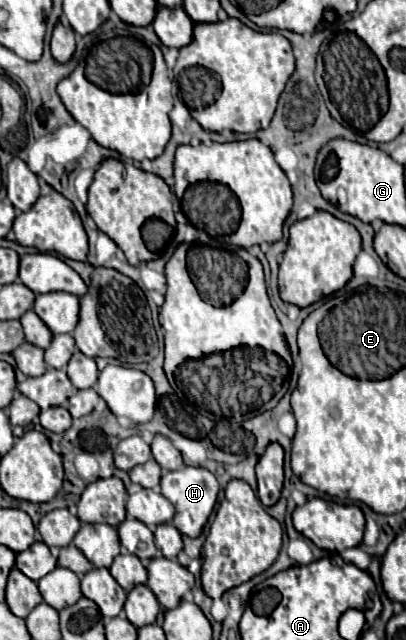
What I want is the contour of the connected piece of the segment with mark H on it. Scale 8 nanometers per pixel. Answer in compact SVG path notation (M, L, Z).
M184 463L184 467L178 471L164 471L160 487L162 487L162 495L176 507L176 515L172 519L174 527L182 535L198 537L202 533L202 527L206 525L214 505L216 505L216 495L218 495L216 477L202 467L191 467Z

